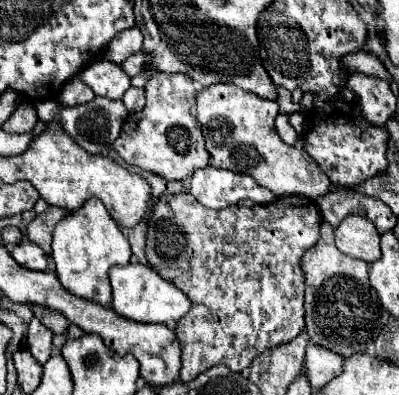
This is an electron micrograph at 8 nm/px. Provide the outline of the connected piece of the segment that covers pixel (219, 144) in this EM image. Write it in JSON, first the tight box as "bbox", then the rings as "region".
{"bbox":[196,84,330,200],"region":[[[214,84],[198,92],[196,106],[206,150],[216,168],[244,172],[252,176],[258,186],[272,190],[276,196],[300,194],[314,200],[330,190],[328,176],[316,168],[314,160],[302,148],[292,148],[280,140],[274,126],[274,118],[278,116],[276,102],[264,100],[234,84]]]}

